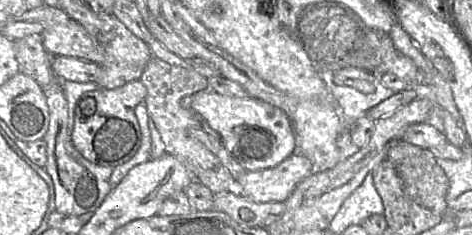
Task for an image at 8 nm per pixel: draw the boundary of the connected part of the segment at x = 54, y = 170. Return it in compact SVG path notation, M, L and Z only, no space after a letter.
M55 76L53 82L44 88L49 109L49 125L42 138L47 146L47 161L45 170L50 175L54 185L55 208L64 215L81 216L94 212L113 189L109 180L104 180L77 163L67 152L66 142L71 142L68 128L68 106L62 88L62 80Z

